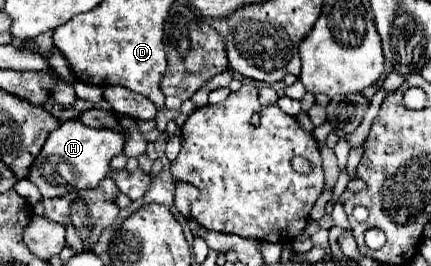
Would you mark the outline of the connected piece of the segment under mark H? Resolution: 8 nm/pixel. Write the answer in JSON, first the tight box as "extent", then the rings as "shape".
{"extent":[29,120,123,198],"shape":[[[77,120],[63,122],[57,130],[53,130],[35,158],[29,170],[29,182],[33,182],[43,198],[63,196],[71,190],[95,188],[103,178],[107,178],[111,166],[111,158],[123,154],[123,134],[111,128],[89,128]]]}

